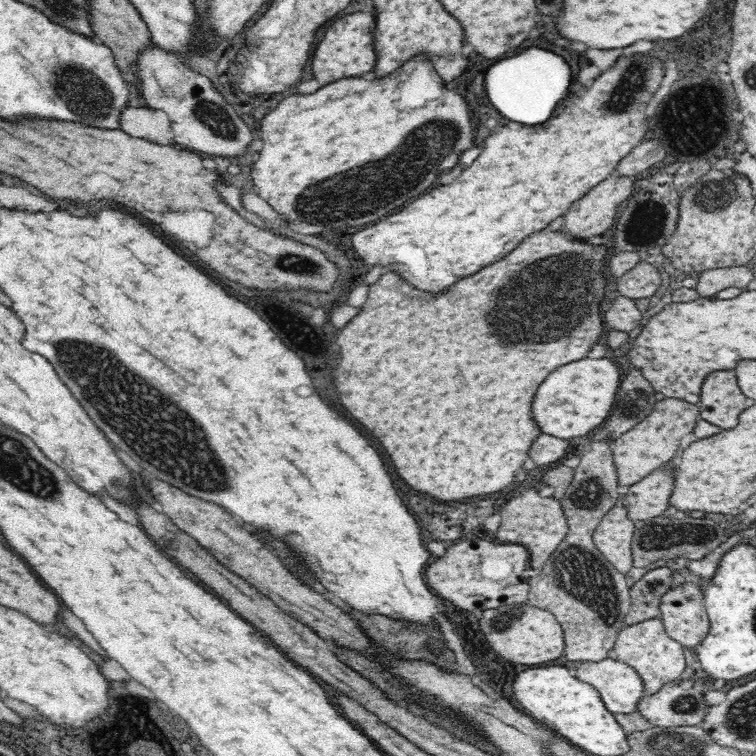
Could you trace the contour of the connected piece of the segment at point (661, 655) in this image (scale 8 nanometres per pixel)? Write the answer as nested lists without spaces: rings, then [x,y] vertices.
[[[659,617],[648,618],[632,626],[624,626],[619,630],[613,650],[619,661],[628,663],[628,666],[638,673],[644,682],[646,695],[656,694],[665,685],[676,682],[687,666],[683,646],[670,638]]]

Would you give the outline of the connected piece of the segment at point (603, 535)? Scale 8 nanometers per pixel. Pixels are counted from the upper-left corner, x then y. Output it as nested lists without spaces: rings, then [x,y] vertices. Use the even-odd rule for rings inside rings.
[[[619,503],[603,516],[593,532],[595,547],[622,573],[632,568],[631,544],[634,529],[635,521],[628,518],[627,508]]]

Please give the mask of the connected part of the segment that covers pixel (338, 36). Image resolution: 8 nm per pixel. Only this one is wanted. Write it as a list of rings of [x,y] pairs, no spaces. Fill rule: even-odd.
[[[354,12],[328,26],[322,40],[314,48],[314,56],[311,60],[314,78],[316,78],[316,82],[320,82],[320,86],[326,86],[340,78],[362,76],[372,70],[372,66],[376,62],[376,54],[374,54],[374,46],[372,46],[372,26],[375,24],[374,14]]]

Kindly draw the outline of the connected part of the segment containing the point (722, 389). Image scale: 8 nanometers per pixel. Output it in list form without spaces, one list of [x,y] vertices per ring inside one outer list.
[[[720,370],[716,374],[710,374],[704,379],[699,398],[699,416],[706,422],[722,429],[731,429],[737,425],[739,416],[751,406],[752,400],[739,387],[734,371]]]

